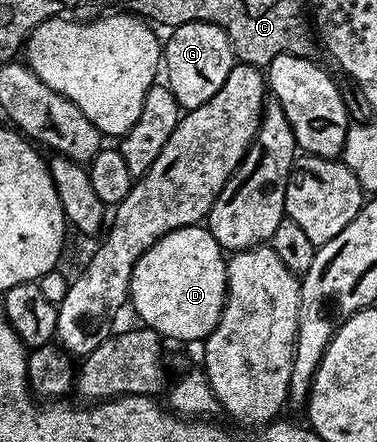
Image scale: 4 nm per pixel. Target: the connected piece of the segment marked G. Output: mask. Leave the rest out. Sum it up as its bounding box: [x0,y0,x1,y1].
[162,22,234,112]

